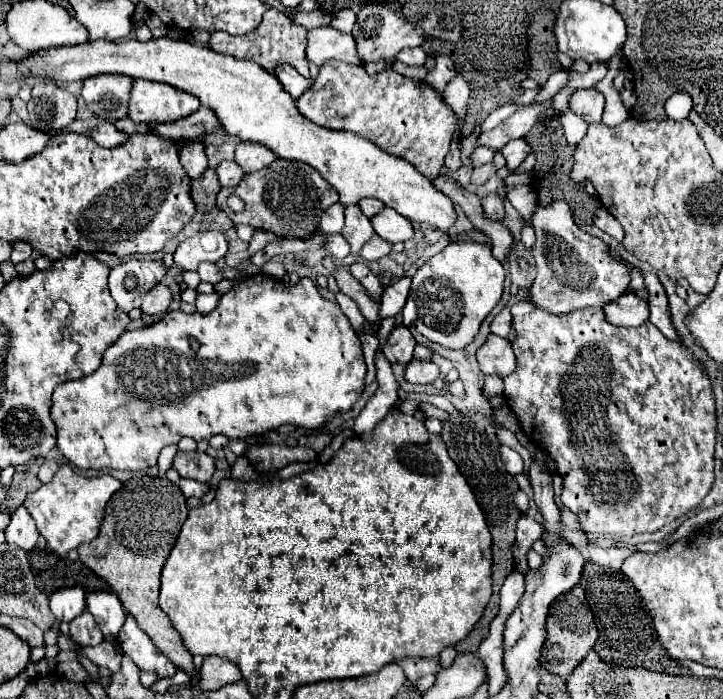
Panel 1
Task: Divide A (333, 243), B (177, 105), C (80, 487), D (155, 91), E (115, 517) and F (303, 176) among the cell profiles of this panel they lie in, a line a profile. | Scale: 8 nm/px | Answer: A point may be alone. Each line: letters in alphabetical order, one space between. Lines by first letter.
A
B D
C
E
F

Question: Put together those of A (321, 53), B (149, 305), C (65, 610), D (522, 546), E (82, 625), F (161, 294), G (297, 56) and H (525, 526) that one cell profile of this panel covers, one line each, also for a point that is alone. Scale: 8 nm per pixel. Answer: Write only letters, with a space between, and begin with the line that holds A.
A
B F
C
D H
E
G

